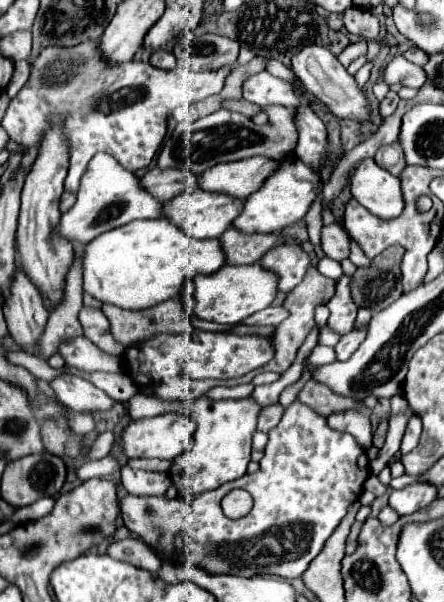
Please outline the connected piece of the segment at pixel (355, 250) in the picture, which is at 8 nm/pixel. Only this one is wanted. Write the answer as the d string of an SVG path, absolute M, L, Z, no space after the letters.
M352 242L352 252L350 252L350 260L358 266L358 268L370 268L372 260L360 250L360 246L356 246L356 242Z

